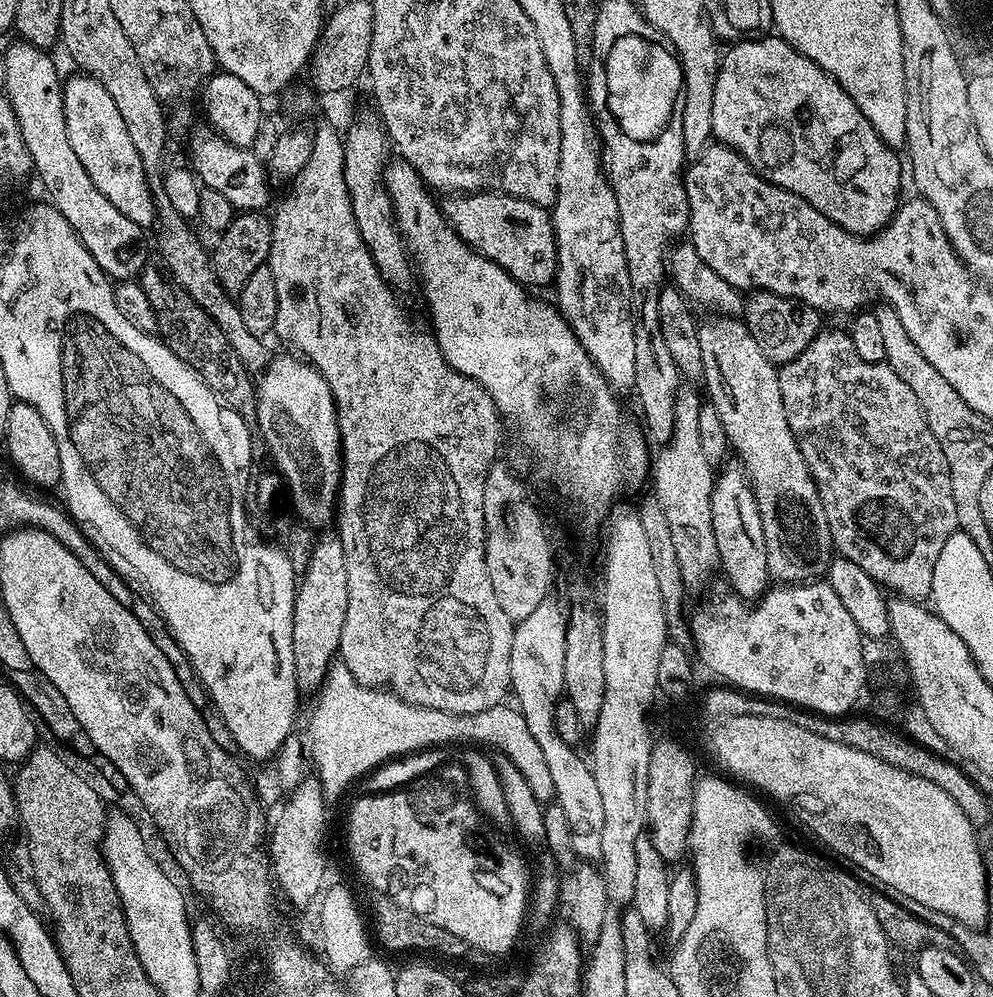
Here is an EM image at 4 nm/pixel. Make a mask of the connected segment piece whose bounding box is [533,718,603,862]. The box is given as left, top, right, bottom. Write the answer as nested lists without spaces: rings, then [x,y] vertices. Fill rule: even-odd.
[[[540,719],[533,736],[546,758],[547,769],[550,770],[551,781],[554,782],[554,802],[562,806],[566,813],[566,823],[570,825],[570,842],[577,857],[584,862],[599,861],[602,854],[602,797],[598,795],[598,782],[594,782],[592,765],[576,753],[577,749],[571,744],[562,742],[552,729],[552,721]]]

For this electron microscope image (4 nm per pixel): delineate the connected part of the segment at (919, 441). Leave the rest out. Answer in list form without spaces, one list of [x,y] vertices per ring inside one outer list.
[[[821,330],[790,362],[779,365],[778,368],[778,386],[782,390],[782,406],[786,410],[786,422],[790,422],[790,430],[798,442],[798,450],[810,470],[810,474],[816,483],[818,494],[822,498],[822,510],[826,510],[826,522],[830,526],[832,535],[832,547],[837,553],[850,562],[862,566],[870,578],[874,578],[889,593],[904,596],[907,600],[927,601],[932,595],[932,583],[934,582],[934,562],[938,562],[938,554],[942,554],[942,546],[952,537],[952,533],[957,531],[956,522],[956,503],[954,502],[954,490],[950,486],[952,471],[948,469],[946,454],[942,454],[942,446],[938,446],[938,438],[930,430],[926,418],[922,414],[922,406],[918,406],[918,398],[914,398],[914,390],[890,370],[886,363],[875,364],[874,362],[862,362],[858,358],[854,346],[850,342],[847,331],[828,332]]]

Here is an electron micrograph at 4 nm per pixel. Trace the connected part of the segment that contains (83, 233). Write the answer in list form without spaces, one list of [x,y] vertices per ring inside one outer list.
[[[17,39],[8,49],[3,49],[6,58],[6,82],[2,85],[3,95],[8,97],[10,106],[18,118],[22,140],[30,150],[35,175],[40,175],[40,184],[48,191],[47,199],[52,207],[70,222],[74,234],[90,250],[90,258],[98,262],[101,270],[113,282],[135,281],[150,256],[144,253],[142,229],[126,214],[121,214],[105,198],[90,174],[78,162],[66,135],[66,114],[64,113],[64,85],[62,75],[54,61],[43,48],[36,48],[24,39]]]

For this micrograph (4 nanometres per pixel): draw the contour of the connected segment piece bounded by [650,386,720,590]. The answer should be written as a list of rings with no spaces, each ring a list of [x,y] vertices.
[[[682,386],[676,392],[674,402],[674,434],[670,442],[659,449],[660,457],[655,457],[650,468],[650,484],[653,484],[656,500],[666,510],[666,523],[670,526],[670,542],[674,542],[674,554],[678,554],[678,566],[682,570],[682,578],[687,589],[694,590],[704,585],[717,571],[718,542],[714,542],[714,514],[712,513],[712,488],[716,484],[714,468],[706,462],[705,453],[701,449],[701,435],[698,431],[699,410],[702,398],[696,394],[692,386]]]

